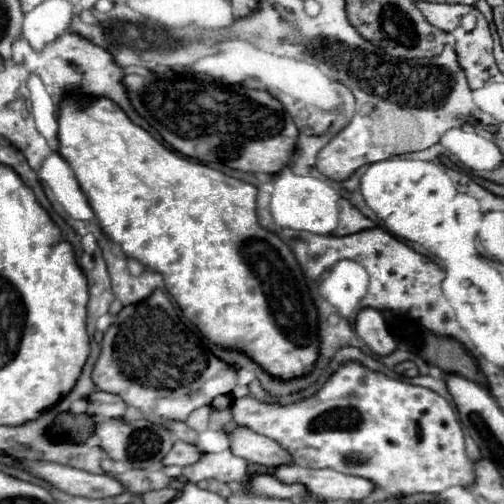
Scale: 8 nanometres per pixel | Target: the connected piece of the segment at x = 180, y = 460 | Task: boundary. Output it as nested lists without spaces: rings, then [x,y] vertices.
[[[175,442],[171,452],[165,456],[163,464],[171,466],[171,464],[177,464],[177,466],[189,466],[189,464],[195,464],[199,458],[201,458],[201,450],[195,446],[195,444],[189,444],[189,442]]]

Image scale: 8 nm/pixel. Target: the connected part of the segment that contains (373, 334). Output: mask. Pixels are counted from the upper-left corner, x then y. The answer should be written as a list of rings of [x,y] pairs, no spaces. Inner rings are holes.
[[[363,308],[357,314],[355,332],[379,356],[391,354],[395,350],[395,340],[387,332],[387,326],[385,326],[381,312],[375,308]]]

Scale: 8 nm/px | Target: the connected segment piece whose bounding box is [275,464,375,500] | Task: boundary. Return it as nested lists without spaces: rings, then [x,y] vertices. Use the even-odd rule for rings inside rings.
[[[295,464],[279,466],[275,470],[279,480],[301,482],[315,492],[315,496],[323,496],[327,500],[365,500],[375,492],[375,484],[361,476],[349,476],[337,470],[311,470]]]

